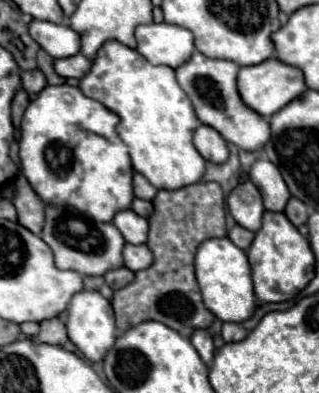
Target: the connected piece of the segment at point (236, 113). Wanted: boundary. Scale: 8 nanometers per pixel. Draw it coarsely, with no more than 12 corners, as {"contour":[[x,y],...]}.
{"contour":[[195,50],[177,72],[203,124],[241,150],[271,130],[243,106],[235,62]]}

